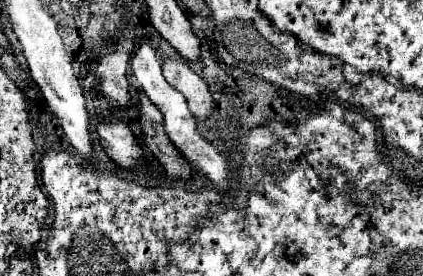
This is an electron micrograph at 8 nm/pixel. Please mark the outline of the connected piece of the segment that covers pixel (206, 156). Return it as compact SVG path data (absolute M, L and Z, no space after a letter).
M142 39L138 45L138 53L134 53L132 57L132 73L138 79L142 91L148 95L148 99L162 111L164 115L164 129L170 137L170 141L182 151L182 155L194 163L194 167L204 173L216 187L226 189L228 187L228 161L224 159L224 155L212 145L208 143L204 137L198 135L196 131L196 117L192 115L192 111L186 105L186 99L180 95L180 91L176 91L164 77L162 77L162 67L160 67L160 59L156 55L156 51L150 47L148 39Z

